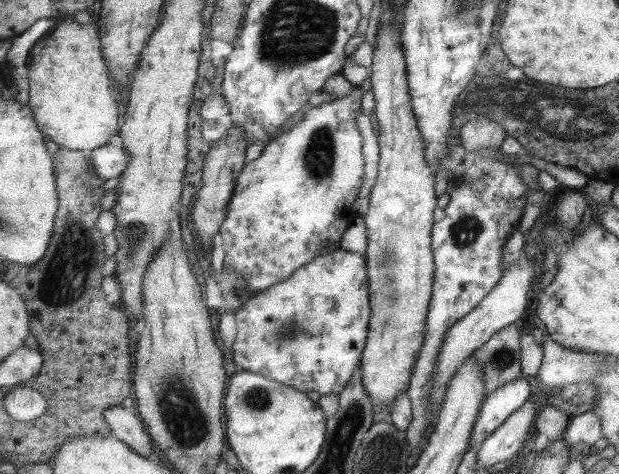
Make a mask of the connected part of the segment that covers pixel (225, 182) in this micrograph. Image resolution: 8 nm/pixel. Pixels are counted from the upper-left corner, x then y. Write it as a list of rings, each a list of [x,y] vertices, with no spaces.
[[[232,125],[229,133],[218,142],[213,143],[208,153],[208,161],[205,164],[203,176],[204,186],[196,194],[192,206],[195,232],[200,237],[203,250],[210,250],[212,242],[214,242],[214,236],[221,232],[221,226],[229,213],[229,206],[237,187],[239,174],[247,165],[246,150],[248,150],[248,141],[245,139],[244,129]]]

